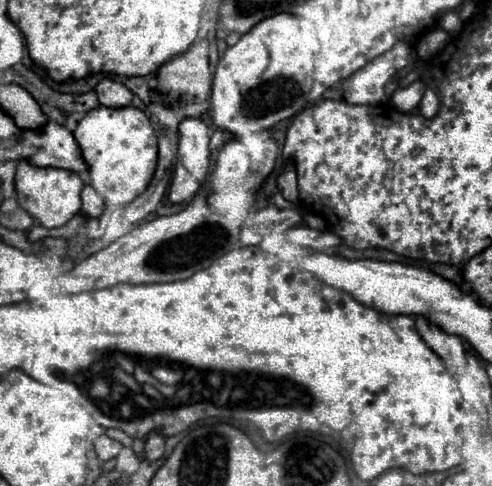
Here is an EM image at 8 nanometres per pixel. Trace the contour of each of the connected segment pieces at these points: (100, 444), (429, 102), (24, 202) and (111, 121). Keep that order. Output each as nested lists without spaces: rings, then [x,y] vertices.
[[[100,436],[100,438],[94,440],[94,450],[96,450],[98,458],[102,462],[106,462],[106,460],[112,460],[112,458],[118,456],[118,452],[122,450],[122,444],[118,440],[108,438],[108,436]]]
[[[428,88],[428,90],[424,92],[422,102],[420,102],[420,112],[422,112],[424,118],[432,118],[432,116],[436,116],[438,110],[440,110],[440,96],[438,96],[436,90]]]
[[[20,160],[16,170],[18,170],[16,174],[18,204],[42,226],[46,228],[64,226],[72,216],[80,212],[80,192],[84,184],[76,172],[62,170],[62,168],[38,168],[32,166],[28,160]]]
[[[94,108],[78,122],[74,138],[90,166],[90,184],[106,200],[106,206],[130,204],[148,188],[158,162],[158,138],[148,116],[140,108]]]

